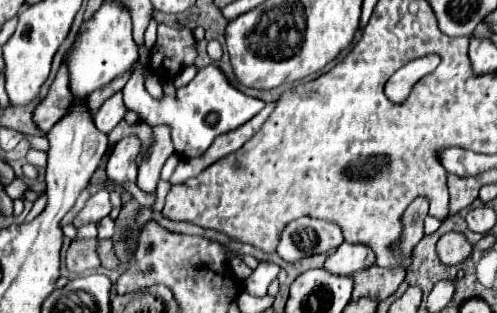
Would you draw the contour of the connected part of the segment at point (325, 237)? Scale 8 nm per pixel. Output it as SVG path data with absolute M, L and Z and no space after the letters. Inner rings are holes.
M299 218L283 228L277 254L287 262L295 262L303 256L335 250L341 242L343 236L337 224L317 218Z

